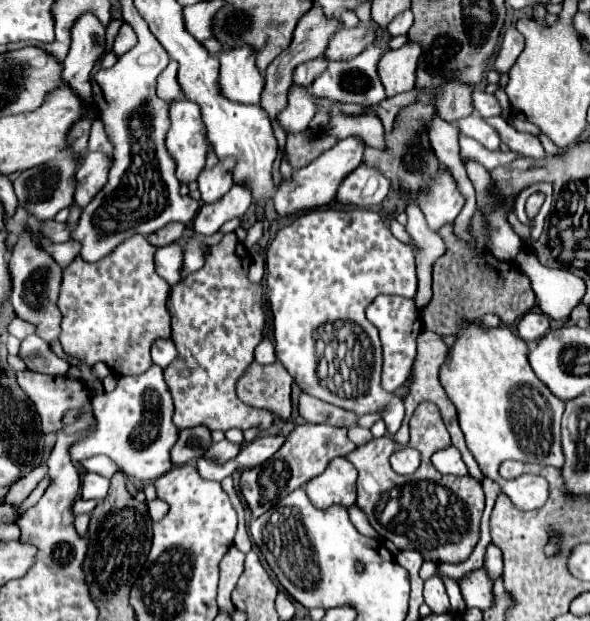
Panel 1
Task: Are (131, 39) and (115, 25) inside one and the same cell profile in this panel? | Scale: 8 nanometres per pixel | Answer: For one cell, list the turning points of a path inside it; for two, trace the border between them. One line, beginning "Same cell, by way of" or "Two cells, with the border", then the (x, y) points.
Two cells, with the border (113, 51), (113, 42), (115, 42), (115, 36), (119, 34), (121, 26), (123, 26), (123, 24), (125, 23)

